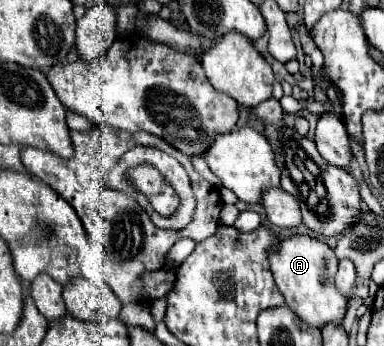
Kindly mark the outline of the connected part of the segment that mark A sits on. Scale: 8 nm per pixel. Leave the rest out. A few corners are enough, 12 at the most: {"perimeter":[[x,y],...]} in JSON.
{"perimeter":[[305,234],[279,240],[271,272],[287,306],[323,328],[343,320],[333,248]]}

